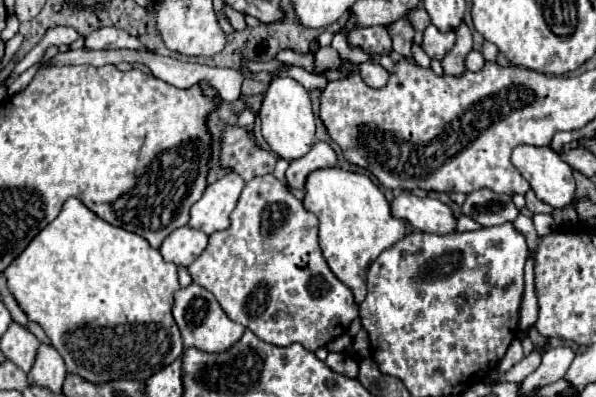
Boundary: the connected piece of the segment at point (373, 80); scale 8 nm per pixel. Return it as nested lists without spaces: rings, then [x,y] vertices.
[[[349,64],[349,68],[341,68],[341,72],[349,72],[355,68],[361,72],[361,76],[365,76],[365,82],[373,88],[385,86],[385,80],[389,78],[389,72],[377,64]]]

